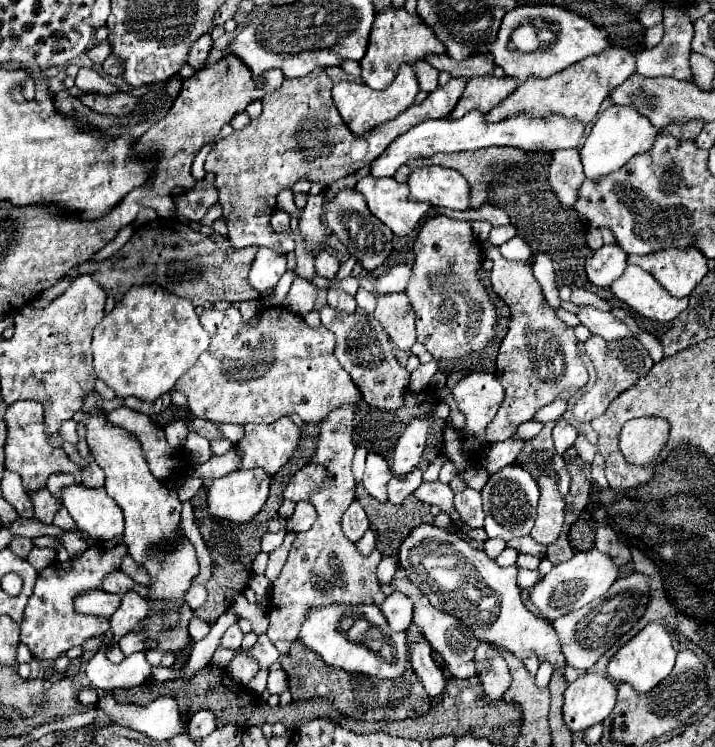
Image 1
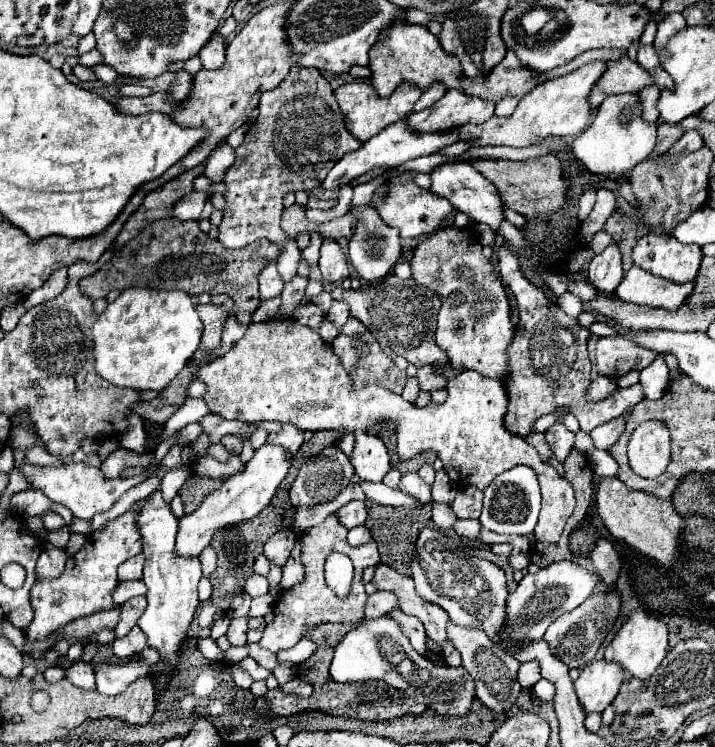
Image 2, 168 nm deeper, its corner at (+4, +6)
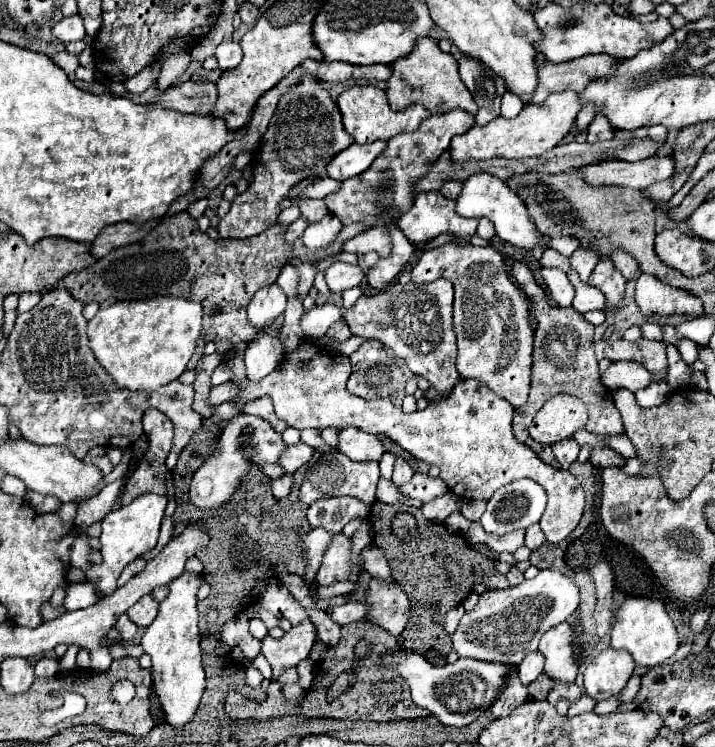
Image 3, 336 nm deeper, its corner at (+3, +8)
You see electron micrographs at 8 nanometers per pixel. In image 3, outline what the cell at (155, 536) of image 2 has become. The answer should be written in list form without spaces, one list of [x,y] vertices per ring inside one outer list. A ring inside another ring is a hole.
[[[184,572],[174,584],[170,584],[170,594],[160,602],[156,620],[148,626],[142,636],[142,648],[152,658],[152,688],[160,698],[162,712],[166,722],[180,728],[188,724],[200,704],[202,692],[206,688],[204,668],[200,662],[200,632],[198,632],[198,610],[196,610],[196,592],[202,584],[198,574]]]

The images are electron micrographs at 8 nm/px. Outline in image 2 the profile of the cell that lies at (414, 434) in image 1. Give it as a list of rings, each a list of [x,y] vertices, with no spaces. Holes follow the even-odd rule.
[[[211,302],[199,304],[197,312],[205,330],[199,348],[191,358],[191,366],[197,370],[195,380],[201,380],[207,386],[203,400],[209,406],[209,412],[223,416],[225,420],[289,422],[301,430],[313,432],[355,432],[365,430],[379,420],[397,422],[397,456],[401,462],[411,460],[419,452],[433,450],[441,456],[443,464],[449,464],[447,474],[451,482],[457,486],[477,486],[481,490],[485,490],[497,474],[517,464],[525,464],[535,470],[543,496],[539,522],[533,534],[539,542],[557,542],[557,538],[561,538],[563,526],[575,508],[573,488],[553,466],[539,458],[533,446],[521,436],[505,430],[503,416],[507,410],[507,394],[499,380],[481,376],[475,370],[461,372],[447,384],[449,396],[445,404],[417,408],[379,386],[373,386],[373,390],[355,390],[349,374],[333,354],[331,344],[325,342],[317,330],[303,326],[293,318],[273,318],[251,324],[245,336],[233,344],[229,352],[211,358],[213,350],[221,344],[227,312],[223,306]]]

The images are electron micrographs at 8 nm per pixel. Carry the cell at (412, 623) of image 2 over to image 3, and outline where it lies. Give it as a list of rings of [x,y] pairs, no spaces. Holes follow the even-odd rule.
[[[372,578],[368,584],[366,604],[368,622],[382,626],[396,638],[404,632],[404,626],[410,618],[410,602],[398,582]]]

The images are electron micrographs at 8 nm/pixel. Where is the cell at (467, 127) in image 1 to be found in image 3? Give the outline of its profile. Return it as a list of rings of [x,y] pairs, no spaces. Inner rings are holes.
[[[380,140],[378,144],[362,144],[362,146],[350,144],[346,150],[342,150],[330,160],[326,172],[334,180],[348,180],[364,172],[376,160],[376,156],[382,154],[384,148],[386,148],[386,142],[380,142]]]

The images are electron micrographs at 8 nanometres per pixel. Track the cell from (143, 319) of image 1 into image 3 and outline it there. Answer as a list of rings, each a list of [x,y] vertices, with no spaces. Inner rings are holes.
[[[186,298],[122,300],[98,310],[88,322],[90,348],[100,366],[114,378],[118,388],[154,392],[176,380],[194,354],[202,330],[202,306]]]

